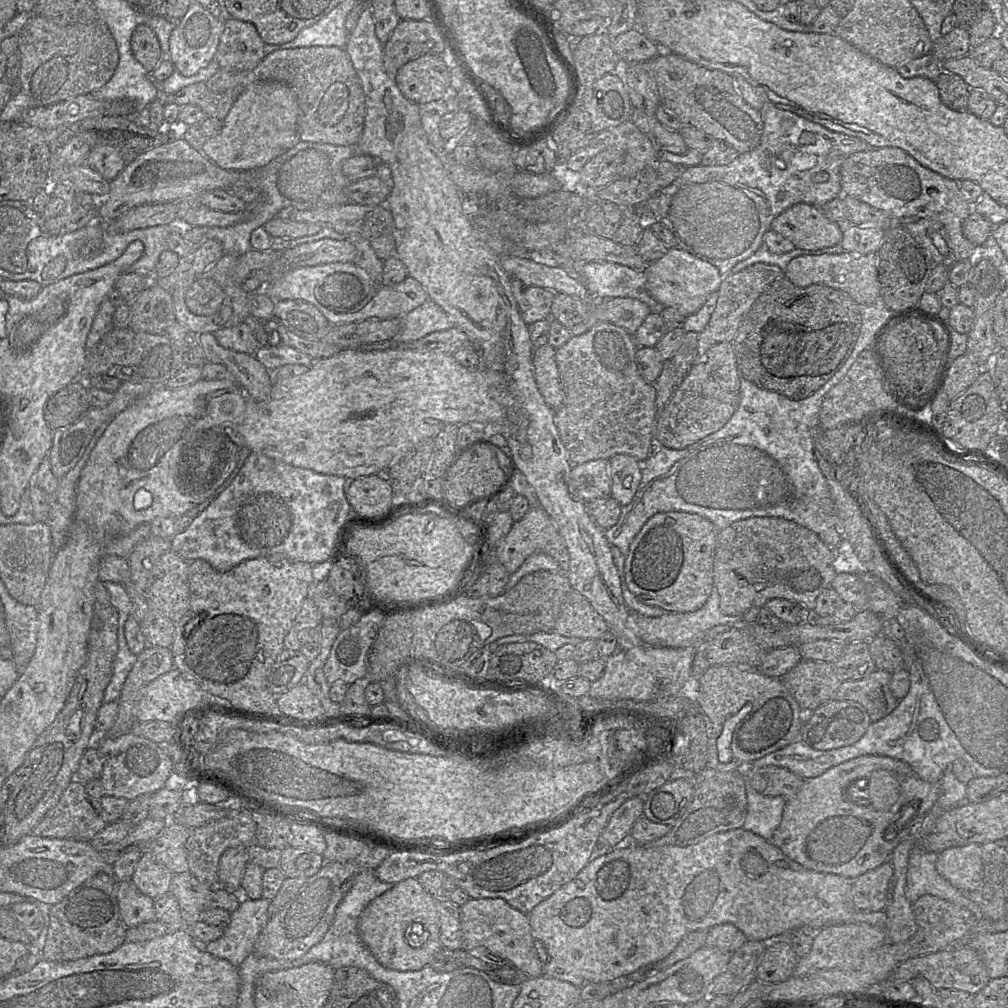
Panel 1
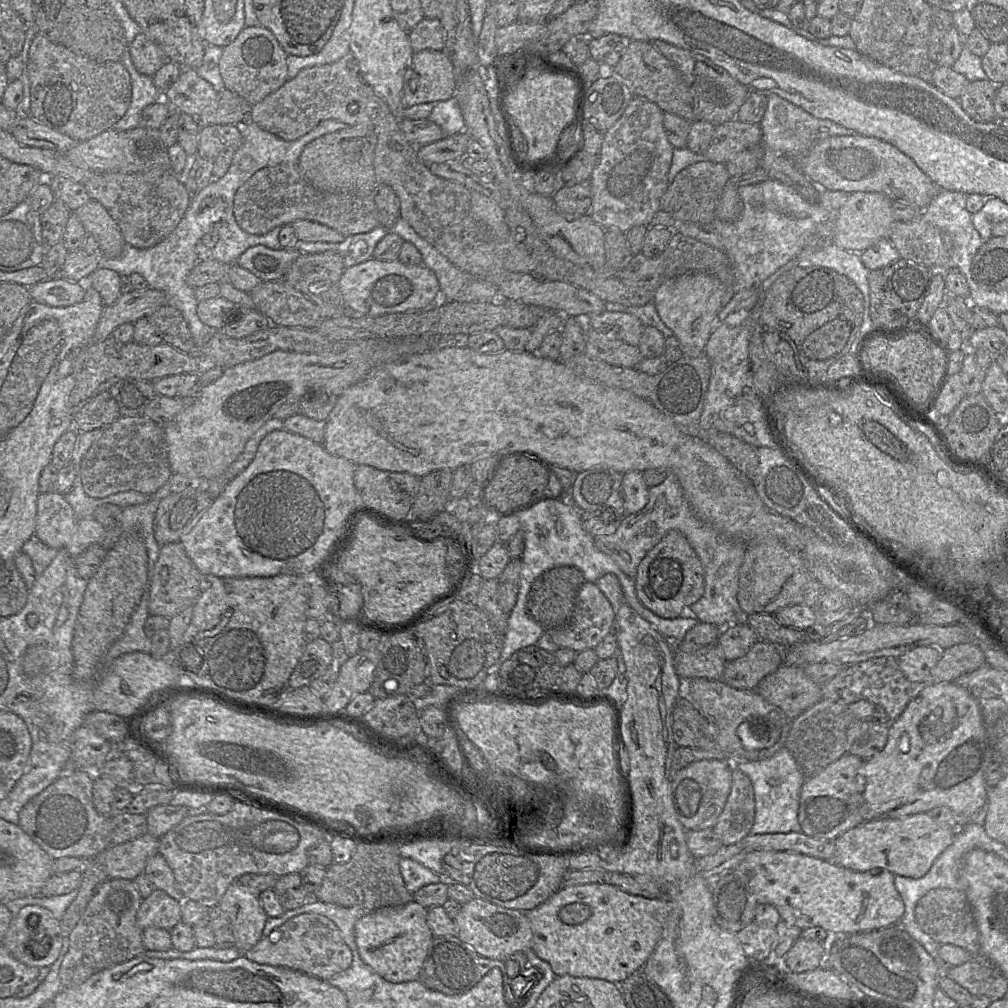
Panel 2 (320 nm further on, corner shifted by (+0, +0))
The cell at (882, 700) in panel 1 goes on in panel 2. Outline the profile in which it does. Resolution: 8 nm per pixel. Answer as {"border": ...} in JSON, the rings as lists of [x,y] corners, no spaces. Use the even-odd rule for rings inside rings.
{"border":[[[821,699],[791,721],[785,747],[793,755],[805,779],[816,776],[828,765],[847,754],[846,732],[848,727],[858,720],[891,723],[885,708],[879,704],[868,700],[859,700],[847,704],[826,699]]]}

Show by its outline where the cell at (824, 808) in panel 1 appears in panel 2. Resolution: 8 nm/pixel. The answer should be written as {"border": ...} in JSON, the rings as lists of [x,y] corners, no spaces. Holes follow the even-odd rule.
{"border":[[[955,682],[928,683],[909,701],[901,715],[891,721],[883,750],[864,761],[860,769],[860,775],[865,778],[861,816],[864,821],[907,817],[929,812],[937,806],[947,806],[957,818],[958,828],[971,822],[983,824],[989,791],[984,774],[992,762],[979,702]]]}

